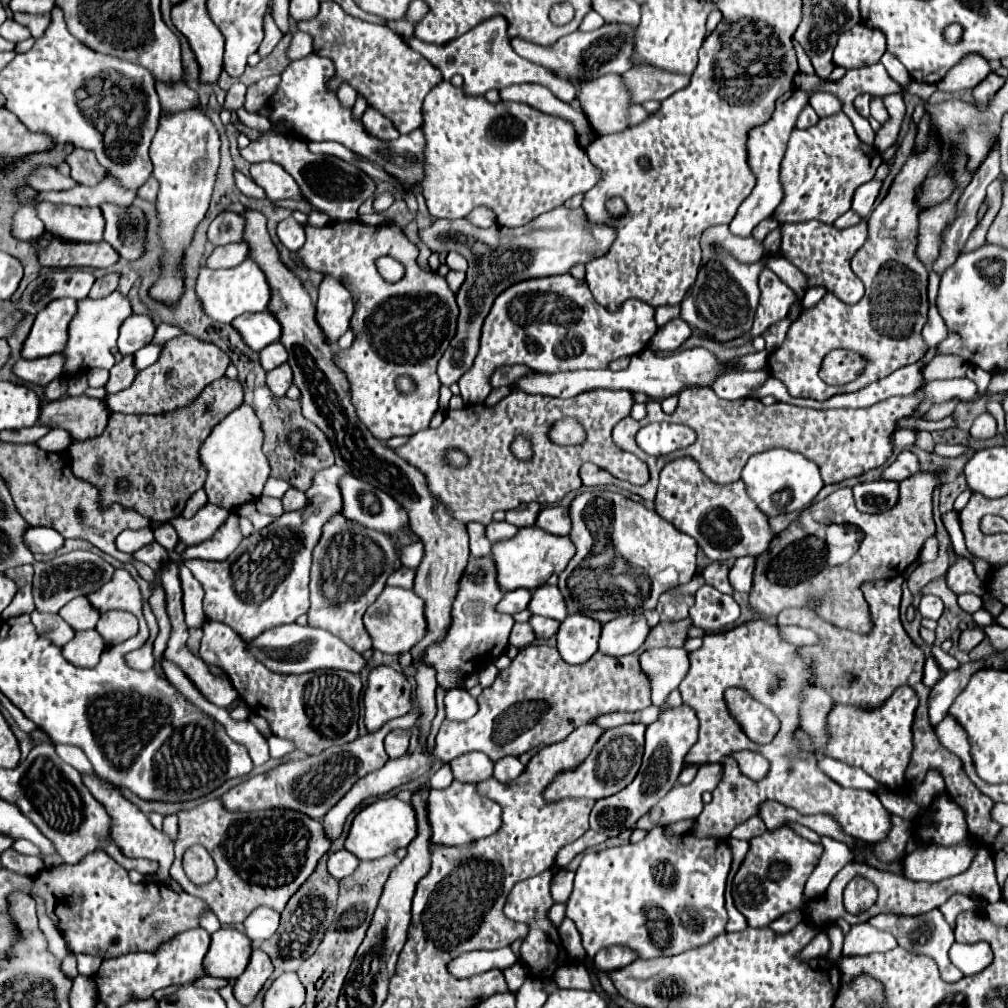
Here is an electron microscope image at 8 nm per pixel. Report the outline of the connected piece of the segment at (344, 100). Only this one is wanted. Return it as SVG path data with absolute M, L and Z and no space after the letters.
M342 83L337 92L337 96L342 107L352 108L356 102L357 93L348 83Z

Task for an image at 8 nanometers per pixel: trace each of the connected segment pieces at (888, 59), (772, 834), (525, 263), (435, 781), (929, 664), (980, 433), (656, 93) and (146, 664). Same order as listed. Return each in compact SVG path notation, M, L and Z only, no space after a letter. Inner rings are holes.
M885 52L880 62L884 65L888 75L900 83L900 85L908 85L912 81L910 73L906 73L906 67L902 63L898 63L898 59L894 59L894 55Z
M790 827L766 831L748 841L750 849L732 881L732 897L736 909L746 917L750 927L768 927L784 913L798 911L804 901L804 885L816 869L824 847L796 835Z
M556 207L518 229L506 229L500 225L480 229L474 227L468 219L436 219L430 227L418 229L418 237L422 245L426 245L434 253L456 251L468 261L466 281L456 293L456 303L460 307L456 335L452 337L446 353L438 363L440 383L452 385L470 369L474 357L478 355L482 323L494 299L502 291L524 279L564 275L572 265L600 257L600 253L606 253L606 249L614 241L614 231L606 225L588 223L582 209ZM576 227L580 227L580 231ZM512 241L522 241L524 245L518 243L516 249L510 245Z
M444 765L438 773L434 773L430 777L430 787L432 789L446 789L446 787L450 787L450 781L452 781L452 771L448 765Z
M928 657L926 663L924 663L924 677L922 677L922 683L924 683L926 687L930 687L930 685L934 685L940 677L942 677L942 671L934 665L934 659Z
M982 413L974 419L970 435L974 439L992 439L996 435L996 419L990 413Z
M640 66L630 69L622 74L622 79L627 86L632 107L628 109L628 125L644 121L650 113L644 111L644 101L664 101L672 93L684 89L690 83L690 77L672 75L672 73L658 73L656 67Z
M144 643L140 649L132 651L126 655L126 661L130 667L138 669L138 671L148 671L154 665L154 657L152 657L152 645Z

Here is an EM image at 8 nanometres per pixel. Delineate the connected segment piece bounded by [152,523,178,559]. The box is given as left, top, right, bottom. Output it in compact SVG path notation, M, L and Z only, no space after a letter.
M162 523L160 527L154 527L152 531L154 531L154 539L156 539L162 547L166 547L166 549L170 551L170 557L172 557L172 559L178 559L176 553L174 553L174 545L176 545L174 527L172 527L170 523Z

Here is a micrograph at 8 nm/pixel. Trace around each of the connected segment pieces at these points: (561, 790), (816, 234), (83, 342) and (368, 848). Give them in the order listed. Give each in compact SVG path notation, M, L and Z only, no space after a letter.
M634 723L634 725L620 725L614 729L608 729L600 735L596 745L592 747L590 755L576 767L558 773L548 787L544 789L544 799L546 801L560 801L566 797L588 797L588 799L602 799L618 793L626 785L632 783L636 777L640 763L642 763L642 753L644 753L644 731L646 725Z
M820 221L786 223L780 227L780 233L782 233L780 245L782 257L786 257L794 267L798 267L806 275L808 287L824 287L839 299L844 299L846 304L855 304L862 298L864 285L858 281L858 277L854 277L850 269L850 259L868 239L866 221L860 221L860 225L842 231Z
M112 293L108 297L102 299L82 299L78 301L78 311L74 315L74 319L70 321L68 327L68 341L66 347L62 351L64 355L64 373L66 375L76 375L82 369L110 369L114 365L114 357L112 357L112 347L116 347L116 339L118 339L118 327L122 325L122 321L126 317L132 315L132 307L128 303L128 297L124 297L122 293Z
M384 797L364 807L352 821L350 833L344 841L344 849L356 855L360 861L380 859L388 853L394 853L400 847L406 847L416 837L416 813L410 803L404 803L396 797Z

